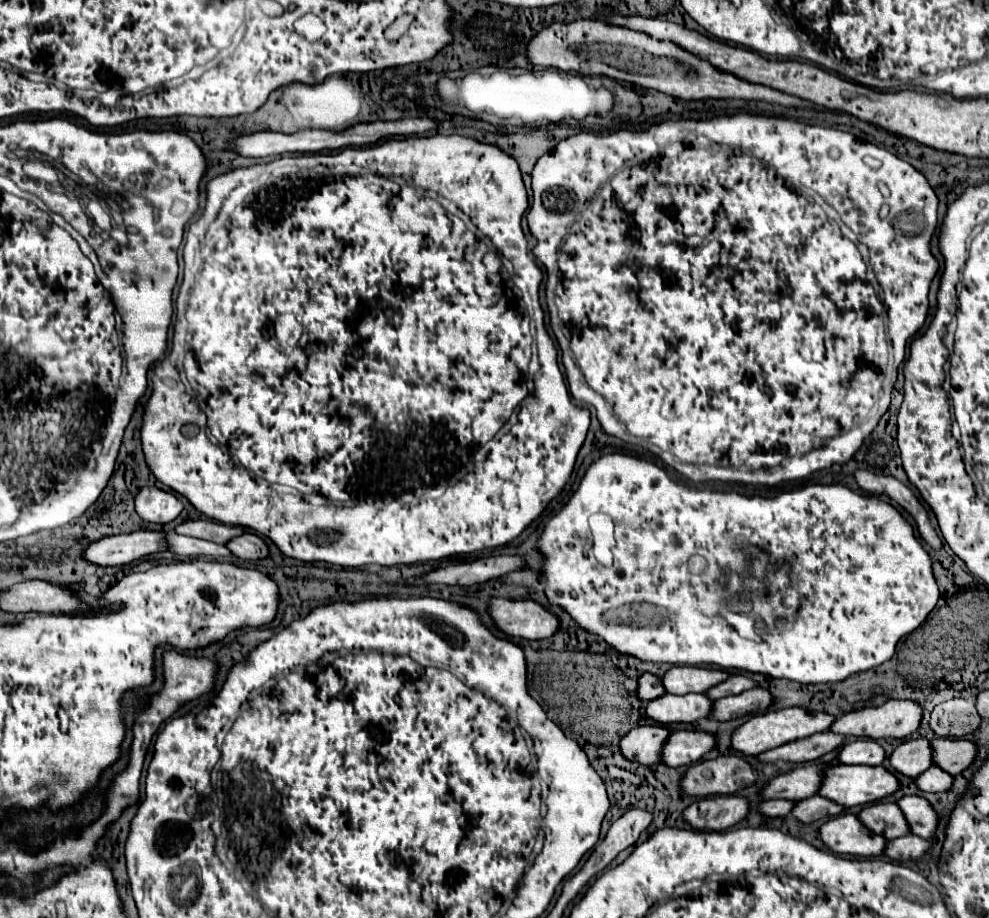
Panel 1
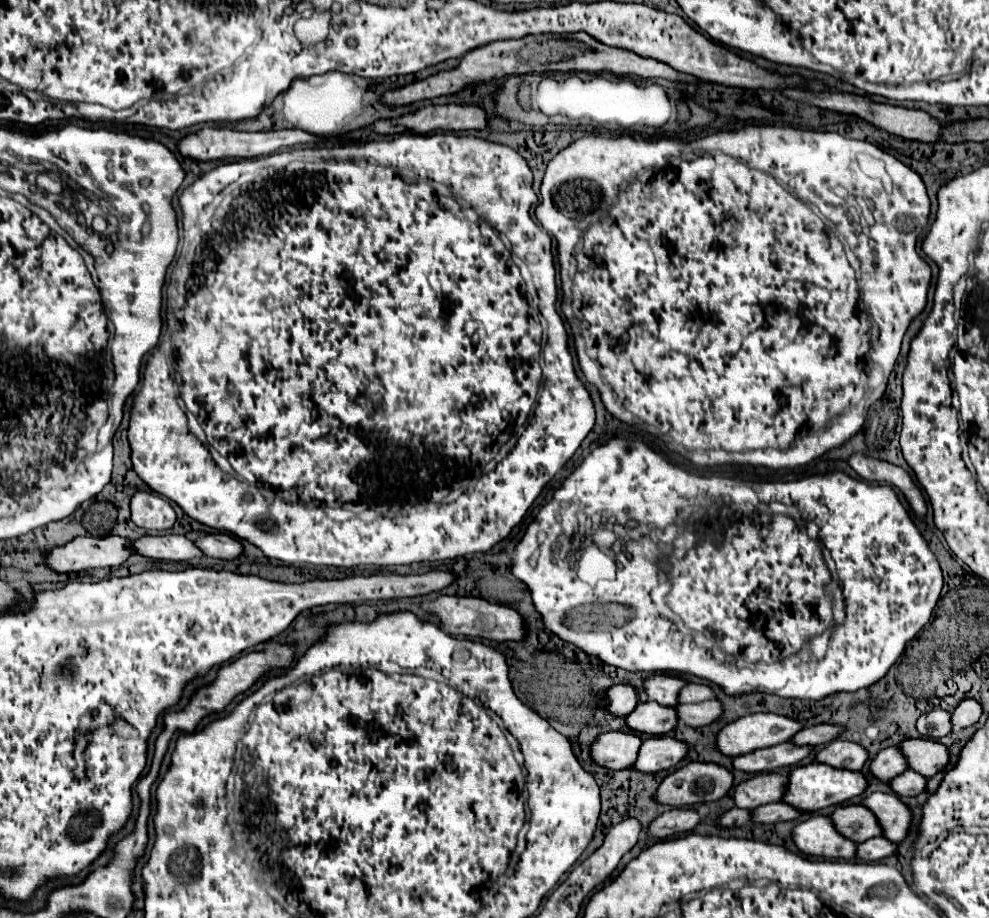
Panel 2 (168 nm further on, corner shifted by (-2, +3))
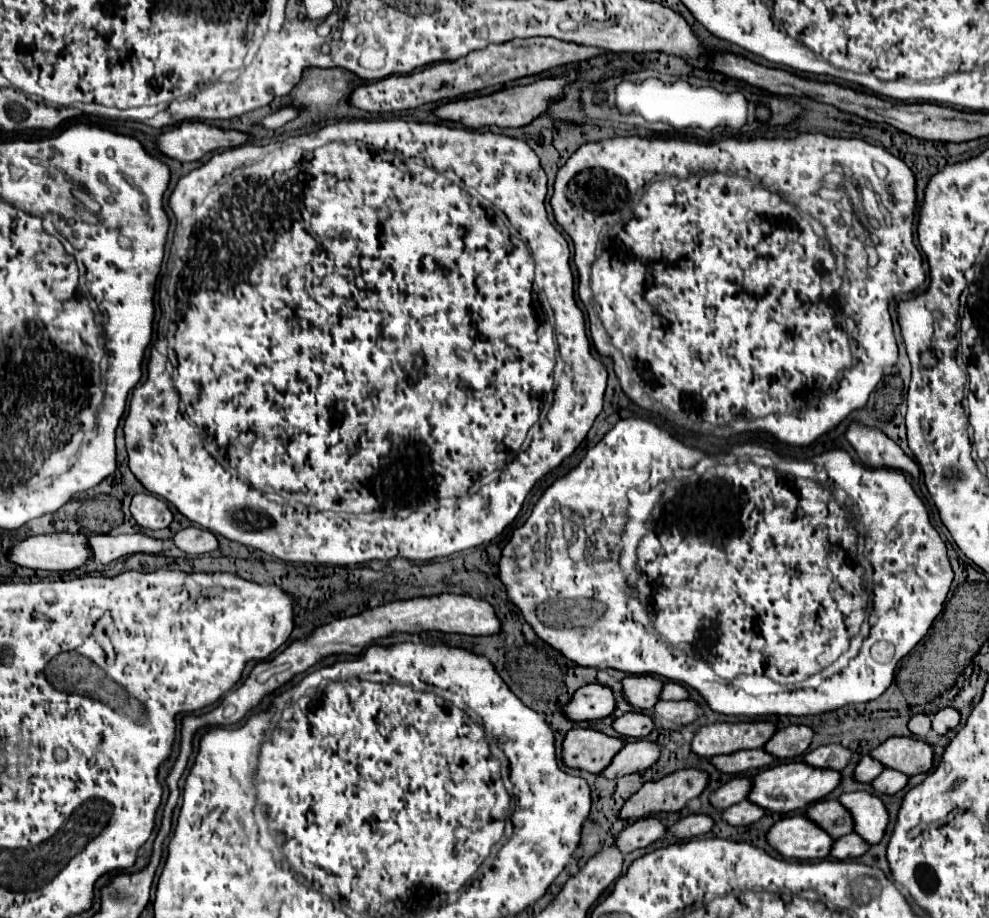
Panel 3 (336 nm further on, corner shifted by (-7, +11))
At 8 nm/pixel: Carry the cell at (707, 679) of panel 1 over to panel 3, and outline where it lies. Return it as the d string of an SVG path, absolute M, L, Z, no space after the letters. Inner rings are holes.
M627 676L623 678L625 698L643 712L651 712L653 706L659 702L659 694L663 690L663 682L655 676Z

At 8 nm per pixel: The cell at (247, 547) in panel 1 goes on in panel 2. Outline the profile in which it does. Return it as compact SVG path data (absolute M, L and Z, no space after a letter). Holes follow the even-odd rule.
M208 534L204 538L194 540L194 544L200 548L204 556L220 558L220 560L232 560L242 554L242 546L234 536L228 534Z

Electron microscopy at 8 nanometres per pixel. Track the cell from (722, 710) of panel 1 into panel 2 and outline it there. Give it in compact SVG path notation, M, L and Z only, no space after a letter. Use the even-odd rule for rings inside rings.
M706 700L698 704L678 704L676 712L678 712L678 720L684 722L686 726L700 728L714 722L720 716L722 706L718 700Z

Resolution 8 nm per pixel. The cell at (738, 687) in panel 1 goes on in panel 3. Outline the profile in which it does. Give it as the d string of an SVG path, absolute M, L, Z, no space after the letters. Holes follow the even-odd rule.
M665 682L663 692L661 692L661 700L685 700L689 698L689 690L683 684L677 682Z

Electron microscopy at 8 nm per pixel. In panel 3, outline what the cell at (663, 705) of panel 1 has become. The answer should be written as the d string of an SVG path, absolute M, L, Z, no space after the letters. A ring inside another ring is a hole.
M625 712L621 718L617 718L613 722L613 728L621 734L621 736L629 736L629 738L645 738L653 728L653 716L645 714L645 712Z

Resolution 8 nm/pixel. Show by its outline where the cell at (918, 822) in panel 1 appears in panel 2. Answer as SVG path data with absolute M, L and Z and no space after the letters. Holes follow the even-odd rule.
M870 794L860 802L862 806L870 808L874 816L878 816L878 822L882 824L882 836L890 842L902 842L908 834L910 826L910 810L906 804L900 802L898 796L894 794Z

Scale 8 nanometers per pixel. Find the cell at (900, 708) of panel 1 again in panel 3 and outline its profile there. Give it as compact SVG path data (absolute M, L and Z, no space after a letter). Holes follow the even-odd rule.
M793 724L775 732L775 736L765 744L765 750L777 758L797 758L807 752L815 732L809 726Z

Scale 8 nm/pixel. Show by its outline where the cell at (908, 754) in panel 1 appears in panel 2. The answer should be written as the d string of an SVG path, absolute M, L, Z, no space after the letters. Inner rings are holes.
M896 746L880 750L874 756L874 760L870 762L872 776L882 780L882 782L890 782L894 776L898 776L904 770L908 770L908 764L906 764L906 758L902 756L902 752L898 752Z

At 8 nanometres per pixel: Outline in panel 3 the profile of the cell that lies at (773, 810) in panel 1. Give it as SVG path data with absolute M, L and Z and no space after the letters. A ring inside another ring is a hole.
M693 814L687 816L675 824L669 826L669 832L675 834L677 838L697 838L701 834L711 832L711 828L715 826L715 820L707 814Z

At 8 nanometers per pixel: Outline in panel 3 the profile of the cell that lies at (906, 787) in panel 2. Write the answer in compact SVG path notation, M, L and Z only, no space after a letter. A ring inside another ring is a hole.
M885 768L875 780L873 780L873 788L877 792L883 792L883 794L897 794L899 790L903 790L907 786L909 778L907 774L903 772L897 772L897 770L891 770L891 768Z

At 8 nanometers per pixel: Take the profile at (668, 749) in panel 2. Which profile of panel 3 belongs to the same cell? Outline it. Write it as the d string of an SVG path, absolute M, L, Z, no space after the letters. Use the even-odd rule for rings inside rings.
M645 738L631 740L613 758L613 762L603 770L603 776L617 778L617 776L633 774L633 772L643 772L651 768L653 764L657 764L657 760L661 758L661 750L663 748L657 742L651 742Z

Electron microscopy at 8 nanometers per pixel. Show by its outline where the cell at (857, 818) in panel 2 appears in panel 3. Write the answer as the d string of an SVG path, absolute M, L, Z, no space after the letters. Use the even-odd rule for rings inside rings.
M823 800L807 810L807 816L821 824L835 840L855 832L855 822L851 812L839 800Z

